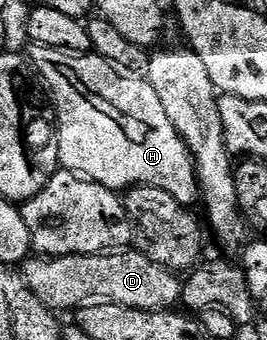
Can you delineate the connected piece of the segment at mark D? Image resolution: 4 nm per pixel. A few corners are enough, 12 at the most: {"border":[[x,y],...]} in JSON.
{"border":[[135,249],[32,257],[37,301],[169,311],[180,276]]}

